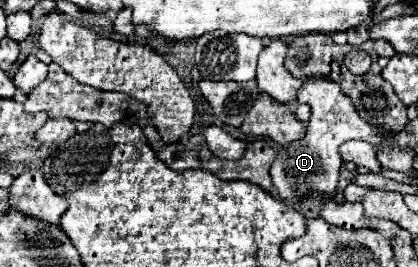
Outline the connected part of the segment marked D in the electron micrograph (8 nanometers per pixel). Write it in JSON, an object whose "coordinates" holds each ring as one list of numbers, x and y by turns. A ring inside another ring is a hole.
{"coordinates":[[305,77,301,81,301,89,297,91,297,101,311,105,311,119,307,125,307,133,303,139,293,141,289,147,277,151,277,159,271,167,273,185,283,201,301,199,303,193,309,191,335,195,337,201,343,201,343,193,337,187,339,167,343,161,339,157,337,147,351,139,363,139,371,141,373,145,379,145,383,137,377,133,373,125,365,123,359,117,349,97,345,97,341,85,337,85,337,81,329,81,329,77]]}

